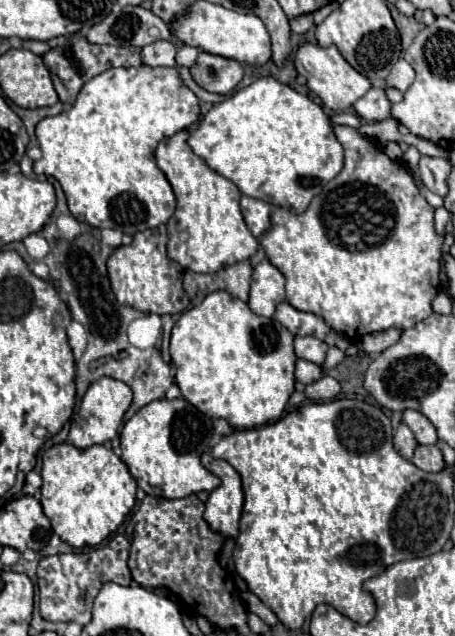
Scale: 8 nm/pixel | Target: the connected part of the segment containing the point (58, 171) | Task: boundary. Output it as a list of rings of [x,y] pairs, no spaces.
[[[139,65],[109,69],[83,85],[69,111],[45,117],[37,123],[35,133],[43,157],[33,163],[33,171],[37,175],[51,175],[61,183],[69,211],[81,223],[99,229],[111,227],[125,235],[157,227],[171,219],[177,201],[171,183],[155,163],[155,147],[163,137],[195,125],[199,113],[199,99],[181,81],[177,67]]]

